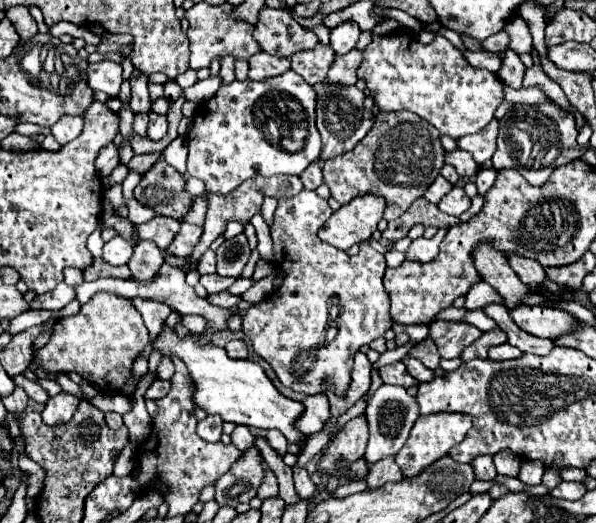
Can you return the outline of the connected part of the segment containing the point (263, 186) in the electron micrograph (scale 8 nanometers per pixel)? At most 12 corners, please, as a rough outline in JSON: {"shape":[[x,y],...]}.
{"shape":[[291,175],[253,177],[229,195],[209,195],[205,231],[187,257],[197,263],[233,219],[247,223],[265,197],[303,189]]}

